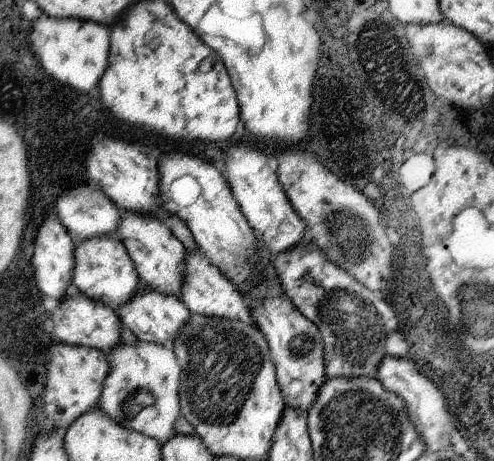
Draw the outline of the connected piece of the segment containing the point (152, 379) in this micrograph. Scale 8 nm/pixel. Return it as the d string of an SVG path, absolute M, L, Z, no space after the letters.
M120 339L120 343L106 353L106 361L108 361L108 375L104 377L98 407L104 413L108 413L114 421L118 421L120 425L124 425L128 429L140 431L162 443L170 441L172 435L176 435L174 419L182 415L180 395L178 395L182 367L176 361L176 353L168 345L162 345L162 343L148 343L148 341L140 341L140 339L136 339L134 343L122 343L122 339Z

